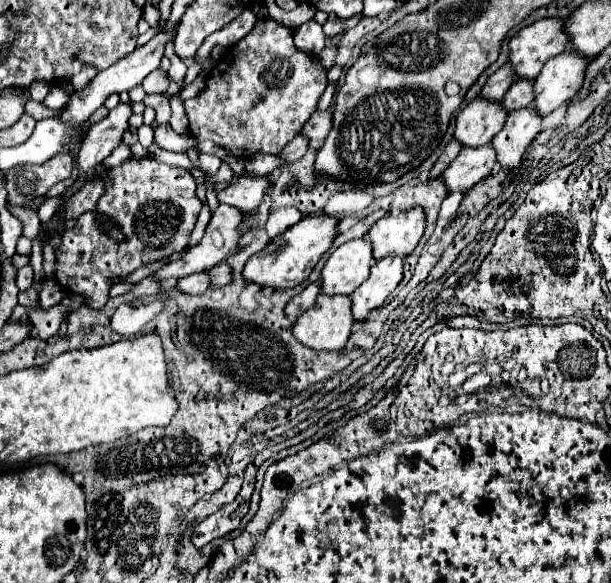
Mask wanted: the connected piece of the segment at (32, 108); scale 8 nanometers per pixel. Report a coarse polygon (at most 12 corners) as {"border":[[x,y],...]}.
{"border":[[29,100],[25,112],[35,120],[53,118],[59,110]]}

